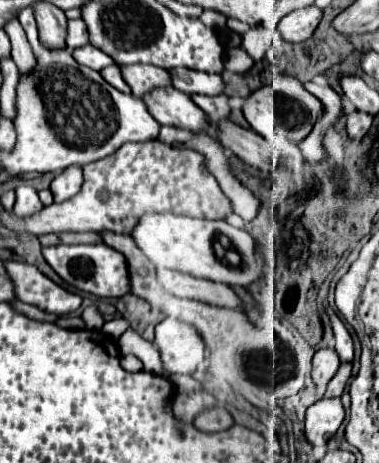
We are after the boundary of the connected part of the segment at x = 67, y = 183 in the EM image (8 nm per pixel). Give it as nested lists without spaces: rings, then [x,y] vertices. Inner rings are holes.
[[[67,167],[63,173],[59,173],[51,183],[51,193],[57,203],[75,197],[81,191],[83,185],[83,173],[81,167]]]

